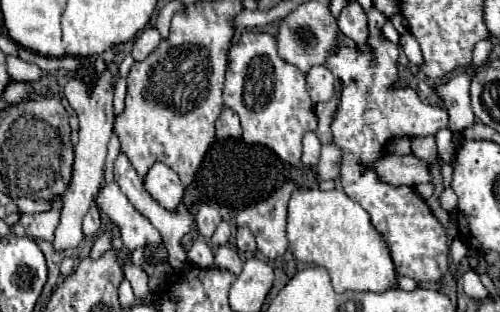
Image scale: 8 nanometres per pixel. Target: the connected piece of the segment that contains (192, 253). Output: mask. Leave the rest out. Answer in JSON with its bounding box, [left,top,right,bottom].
[188,240,214,268]

